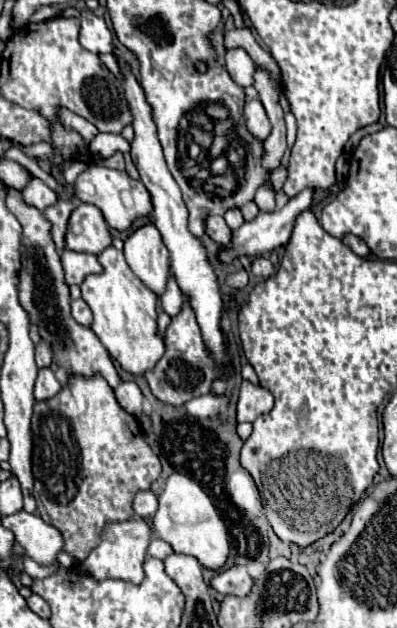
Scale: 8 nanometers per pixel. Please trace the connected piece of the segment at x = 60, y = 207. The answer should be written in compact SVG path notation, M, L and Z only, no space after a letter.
M58 198L56 204L44 208L44 216L50 222L50 232L52 232L52 240L56 244L56 248L62 252L64 250L64 232L66 232L66 224L68 224L68 216L74 210L74 204L66 198Z

